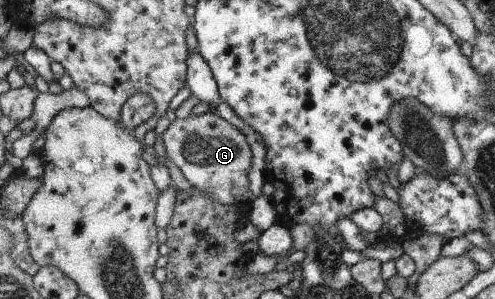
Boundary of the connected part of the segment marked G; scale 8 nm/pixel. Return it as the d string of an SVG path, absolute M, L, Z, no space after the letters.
M216 111L201 115L191 114L185 119L175 118L162 133L166 155L181 169L187 181L199 192L203 192L213 201L224 205L237 205L255 199L249 191L249 169L251 169L251 149L245 141L245 135L235 129L231 123L221 118Z

